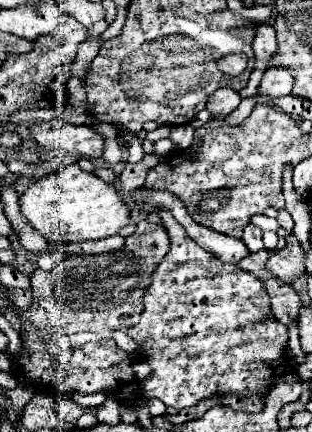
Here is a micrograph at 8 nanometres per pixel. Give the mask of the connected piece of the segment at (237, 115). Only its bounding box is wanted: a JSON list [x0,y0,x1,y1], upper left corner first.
[225,92,270,125]

